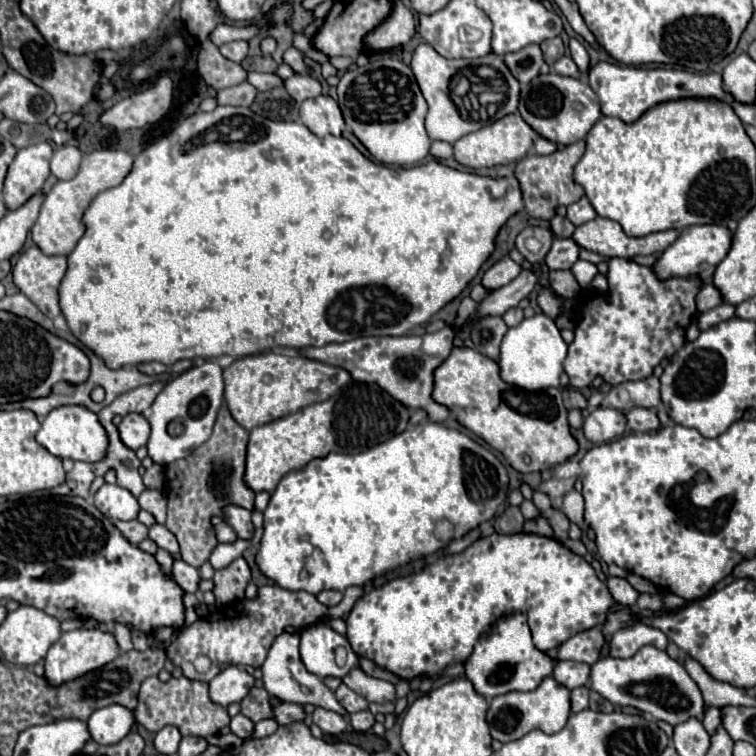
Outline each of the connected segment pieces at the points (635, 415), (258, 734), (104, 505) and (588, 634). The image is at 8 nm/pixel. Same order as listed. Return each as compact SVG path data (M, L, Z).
M634 406L628 412L624 412L624 416L626 416L628 428L632 432L652 432L652 430L660 428L656 412L650 410L650 408L638 408L638 406Z
M260 720L254 724L254 732L250 738L264 738L264 736L270 736L274 734L278 728L278 722L276 720Z
M104 484L94 494L94 506L110 520L134 520L138 516L138 500L118 484Z
M600 628L584 630L584 632L572 636L570 640L566 640L558 648L558 660L574 660L574 662L594 664L600 656L602 644L604 644L604 636L602 636Z

